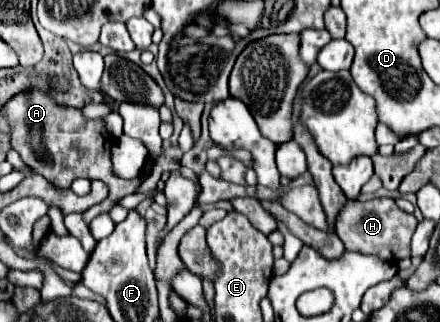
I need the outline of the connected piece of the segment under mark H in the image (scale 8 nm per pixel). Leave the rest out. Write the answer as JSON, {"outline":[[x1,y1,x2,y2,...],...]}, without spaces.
{"outline":[[378,197,364,203,348,199,336,215,336,233,344,241,346,251,376,255,392,263,410,255,410,239,416,225,416,217,398,209,390,197]]}

